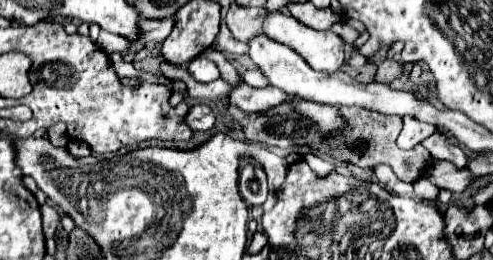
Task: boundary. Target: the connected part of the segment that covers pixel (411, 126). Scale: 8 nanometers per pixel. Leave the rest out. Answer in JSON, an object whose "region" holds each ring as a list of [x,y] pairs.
{"region":[[[408,116],[402,118],[402,120],[403,128],[402,132],[400,132],[400,136],[398,136],[398,146],[400,146],[402,150],[414,148],[416,144],[420,144],[422,140],[429,137],[437,129],[433,124],[418,122],[418,120],[408,118]]]}

